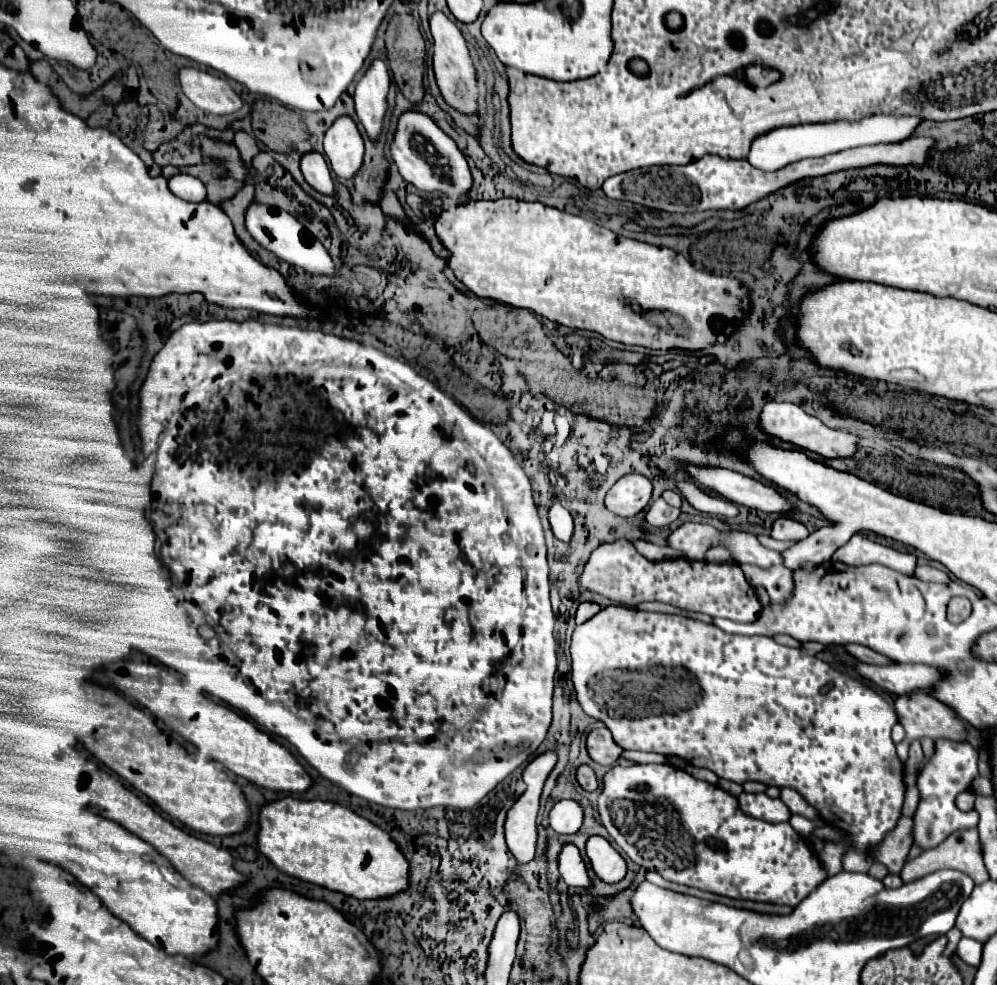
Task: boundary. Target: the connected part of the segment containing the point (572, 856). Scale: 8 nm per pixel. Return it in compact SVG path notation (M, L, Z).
M563 843L559 853L559 873L567 885L589 887L589 877L579 849L573 843Z

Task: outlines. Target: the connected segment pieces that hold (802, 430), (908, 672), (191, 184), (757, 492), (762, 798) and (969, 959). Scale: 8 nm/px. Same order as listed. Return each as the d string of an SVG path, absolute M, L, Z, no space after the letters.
M769 401L761 415L759 415L759 423L761 423L761 429L773 437L779 437L783 441L789 441L801 449L807 449L807 451L815 451L827 459L831 457L849 457L857 451L857 445L859 445L859 439L857 435L851 435L847 431L835 431L835 429L829 429L823 421L819 421L817 417L811 417L807 415L799 405L795 403L787 403L787 401Z
M893 663L893 665L857 665L859 675L895 695L911 693L913 689L925 689L937 685L943 677L943 671L929 665L911 665L911 663Z
M177 173L169 179L169 189L173 195L185 199L185 201L205 201L207 199L207 191L205 185L191 175L183 175Z
M679 463L679 469L699 485L719 493L725 499L731 499L733 503L779 515L787 515L791 511L791 503L783 495L779 495L771 485L765 485L757 479L709 465Z
M745 791L737 799L739 799L739 807L749 817L771 821L771 823L787 821L787 807L781 799L771 799L765 793L745 793Z
M959 939L959 943L957 943L957 957L961 959L961 961L965 961L967 965L971 965L971 967L977 967L979 965L979 961L981 961L981 943L979 941L971 941L971 939Z

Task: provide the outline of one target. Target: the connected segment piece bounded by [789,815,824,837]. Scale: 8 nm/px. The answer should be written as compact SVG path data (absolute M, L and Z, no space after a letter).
M791 815L789 823L791 823L791 827L793 827L799 835L803 835L803 837L809 837L811 831L813 831L813 827L822 827L824 825L823 820L820 818L815 821L809 821L809 819L805 819L803 815Z

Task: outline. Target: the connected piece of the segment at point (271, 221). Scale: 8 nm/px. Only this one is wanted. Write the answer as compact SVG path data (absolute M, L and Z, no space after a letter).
M251 203L247 213L245 213L245 225L247 225L247 231L253 235L253 239L259 245L263 245L265 249L269 249L271 253L275 253L279 259L283 259L295 267L301 267L309 273L315 273L315 275L325 275L325 277L337 277L339 275L339 269L333 263L327 249L315 237L311 237L311 235L307 237L305 227L291 213L269 207L269 205Z

